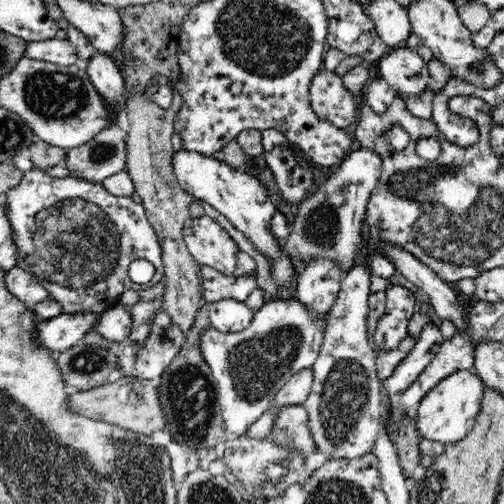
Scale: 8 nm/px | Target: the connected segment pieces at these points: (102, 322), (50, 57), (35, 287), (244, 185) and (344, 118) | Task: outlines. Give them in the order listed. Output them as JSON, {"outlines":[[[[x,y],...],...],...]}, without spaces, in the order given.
{"outlines":[[[[122,304],[100,314],[94,330],[111,342],[122,342],[131,331],[131,312]]],[[[54,37],[45,41],[27,41],[27,46],[25,56],[32,60],[52,62],[58,66],[77,64],[77,50],[68,39]]],[[[16,266],[5,272],[8,289],[29,306],[50,299],[48,291],[37,281],[33,274],[23,267]]],[[[182,148],[173,154],[174,175],[180,183],[182,190],[195,196],[197,199],[208,202],[220,214],[223,214],[242,234],[252,240],[252,244],[274,264],[274,278],[282,290],[292,288],[292,276],[296,267],[292,268],[292,259],[283,251],[280,252],[276,238],[272,236],[272,218],[277,212],[266,188],[257,178],[249,175],[244,170],[236,170],[210,155],[187,152]]],[[[322,68],[313,78],[309,98],[321,118],[341,129],[353,128],[361,98],[342,85],[342,75]]]]}

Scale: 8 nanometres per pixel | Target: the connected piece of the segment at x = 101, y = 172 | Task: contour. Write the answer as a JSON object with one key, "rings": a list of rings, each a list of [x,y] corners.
{"rings":[[[116,123],[102,129],[98,134],[82,144],[82,146],[67,149],[66,160],[63,166],[69,170],[73,179],[86,179],[88,182],[101,182],[108,176],[126,170],[127,132]]]}

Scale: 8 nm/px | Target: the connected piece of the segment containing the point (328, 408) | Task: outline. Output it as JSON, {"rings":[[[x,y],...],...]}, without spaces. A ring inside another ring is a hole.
{"rings":[[[359,262],[343,275],[334,306],[328,312],[318,358],[311,367],[314,378],[312,391],[303,405],[307,409],[307,427],[314,438],[317,452],[327,452],[334,459],[352,461],[353,458],[372,453],[379,433],[383,430],[380,421],[385,412],[381,398],[382,381],[377,376],[375,352],[370,347],[367,334],[371,275],[372,271],[366,262]]]}

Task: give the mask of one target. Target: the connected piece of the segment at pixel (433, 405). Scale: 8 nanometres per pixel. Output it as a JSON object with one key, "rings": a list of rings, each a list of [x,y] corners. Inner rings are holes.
{"rings":[[[460,369],[444,378],[422,398],[418,409],[413,411],[420,437],[440,442],[444,446],[463,440],[482,408],[484,387],[482,379],[473,370]]]}

